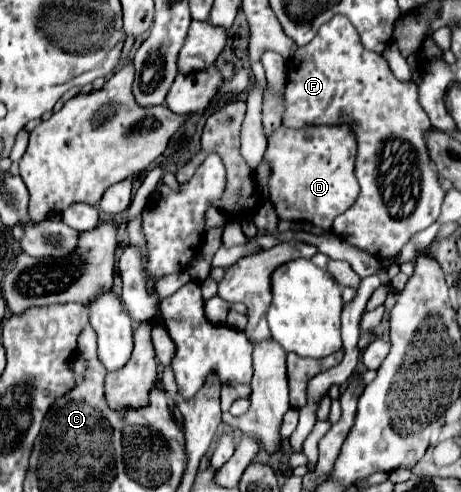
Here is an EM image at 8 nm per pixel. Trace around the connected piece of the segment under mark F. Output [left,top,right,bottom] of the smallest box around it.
[283,16,445,258]

